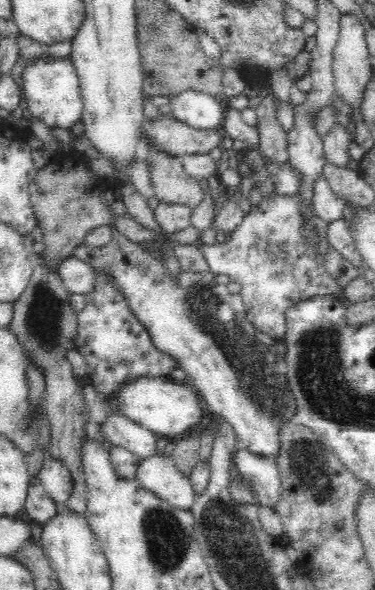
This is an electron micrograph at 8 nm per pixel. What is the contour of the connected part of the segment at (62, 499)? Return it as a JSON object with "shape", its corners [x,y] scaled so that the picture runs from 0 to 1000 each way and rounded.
{"shape":[[[128,775],[112,785],[99,810],[112,819],[123,837],[133,839],[149,856],[171,859],[176,849],[187,846],[197,825],[187,797],[160,780]]]}

